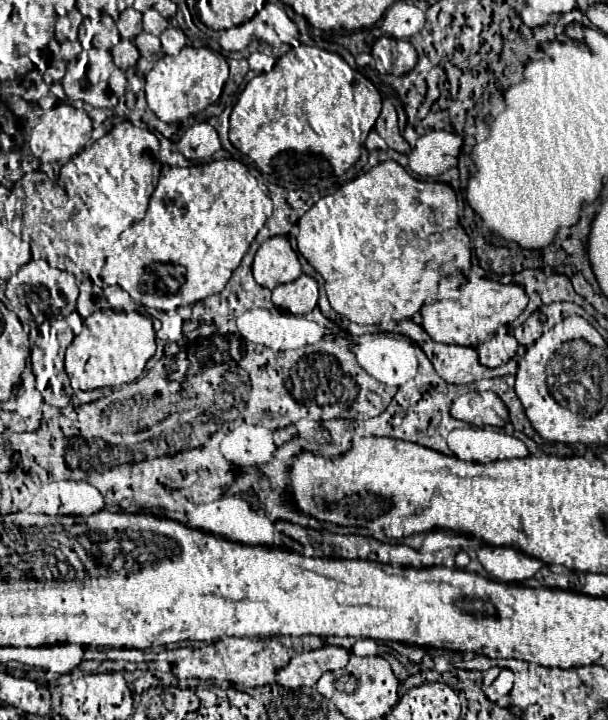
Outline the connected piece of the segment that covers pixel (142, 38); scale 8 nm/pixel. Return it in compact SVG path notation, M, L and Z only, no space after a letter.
M140 32L138 38L134 38L134 46L140 50L140 54L144 58L152 58L160 50L160 40L158 40L158 36L154 36L150 32Z

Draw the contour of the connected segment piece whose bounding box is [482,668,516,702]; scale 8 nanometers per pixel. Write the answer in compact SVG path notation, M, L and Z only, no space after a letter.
M504 668L504 670L500 670L498 678L496 678L490 686L482 686L482 692L484 692L484 696L486 696L488 700L492 700L492 702L494 702L494 700L502 698L504 694L508 694L508 692L512 690L514 680L516 680L516 674Z

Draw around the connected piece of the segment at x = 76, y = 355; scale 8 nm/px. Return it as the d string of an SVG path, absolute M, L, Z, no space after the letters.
M96 310L92 312L86 320L84 326L80 330L78 336L74 336L72 344L66 350L66 374L70 380L70 386L74 392L78 390L98 390L98 388L116 388L116 386L124 386L134 382L142 372L146 362L152 358L156 350L156 342L154 342L154 328L152 328L152 320L136 314L136 312L116 312L116 310Z

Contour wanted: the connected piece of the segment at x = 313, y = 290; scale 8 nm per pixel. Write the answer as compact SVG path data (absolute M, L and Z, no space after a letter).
M306 274L278 284L272 288L272 304L288 314L308 314L318 304L318 284Z

